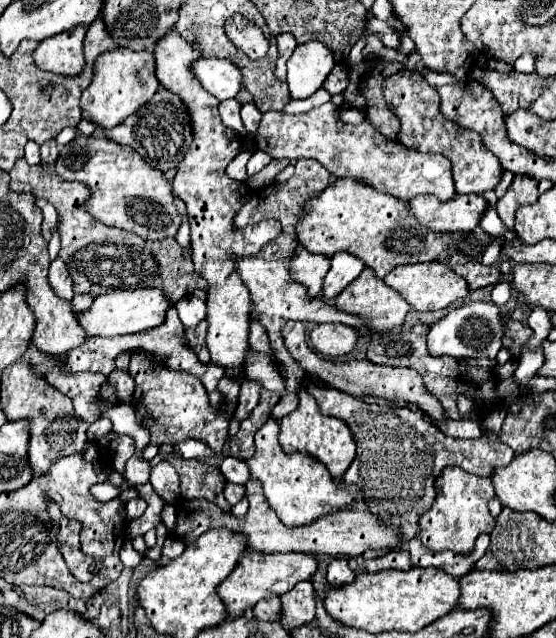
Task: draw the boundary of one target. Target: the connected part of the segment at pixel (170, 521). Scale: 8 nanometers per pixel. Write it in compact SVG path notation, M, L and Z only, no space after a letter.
M165 503L164 508L161 513L162 522L167 528L168 533L173 533L173 529L176 527L176 509L173 505Z

